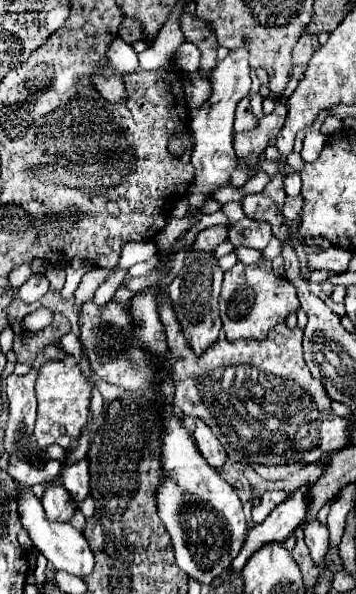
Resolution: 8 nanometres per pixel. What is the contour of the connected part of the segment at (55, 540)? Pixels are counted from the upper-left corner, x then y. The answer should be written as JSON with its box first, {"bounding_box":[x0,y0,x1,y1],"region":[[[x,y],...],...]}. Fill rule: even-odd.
{"bounding_box":[20,487,94,577],"region":[[[22,487],[22,493],[20,493],[20,515],[22,515],[22,525],[28,531],[34,547],[40,553],[46,555],[48,563],[54,569],[66,571],[66,573],[76,575],[76,577],[86,577],[86,575],[90,575],[94,571],[94,553],[92,553],[90,543],[86,541],[86,537],[78,529],[74,529],[70,523],[68,525],[60,525],[60,523],[48,521],[44,517],[40,499],[36,499],[34,493],[24,489],[24,487]]]}

